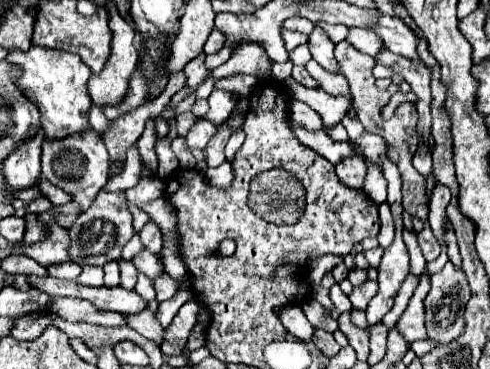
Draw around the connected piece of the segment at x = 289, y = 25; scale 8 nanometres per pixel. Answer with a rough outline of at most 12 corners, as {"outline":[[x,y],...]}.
{"outline":[[290,17],[284,21],[284,31],[300,31],[310,35],[314,23],[302,17]]}

